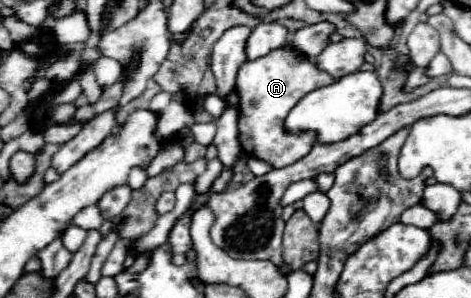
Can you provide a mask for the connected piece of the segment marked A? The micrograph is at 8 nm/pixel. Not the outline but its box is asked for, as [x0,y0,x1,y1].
[235,46,337,168]

